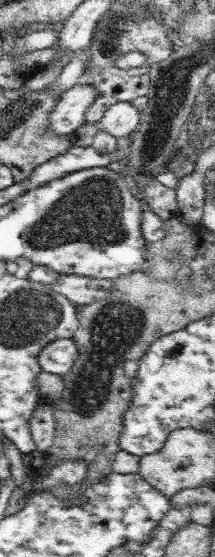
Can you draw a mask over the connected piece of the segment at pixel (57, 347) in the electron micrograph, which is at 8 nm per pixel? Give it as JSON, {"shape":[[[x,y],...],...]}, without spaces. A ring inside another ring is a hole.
{"shape":[[[72,338],[55,339],[38,352],[37,363],[41,371],[62,376],[70,371],[78,354]]]}

